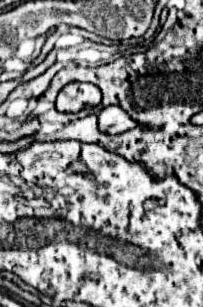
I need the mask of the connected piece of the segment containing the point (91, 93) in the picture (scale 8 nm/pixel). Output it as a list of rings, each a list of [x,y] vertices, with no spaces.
[[[70,82],[66,84],[56,100],[58,112],[80,112],[84,108],[94,108],[102,102],[102,92],[90,82]]]

